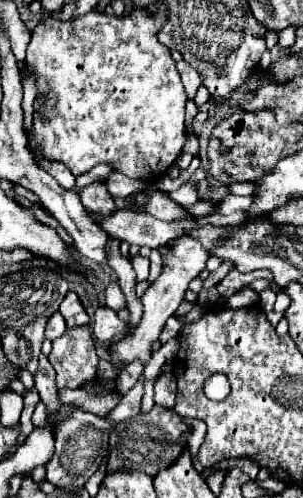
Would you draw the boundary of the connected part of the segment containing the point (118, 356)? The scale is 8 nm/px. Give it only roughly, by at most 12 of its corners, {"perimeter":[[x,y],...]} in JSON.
{"perimeter":[[194,237],[172,241],[162,273],[142,297],[130,337],[110,343],[112,363],[146,363],[150,345],[184,301],[210,251]]}

